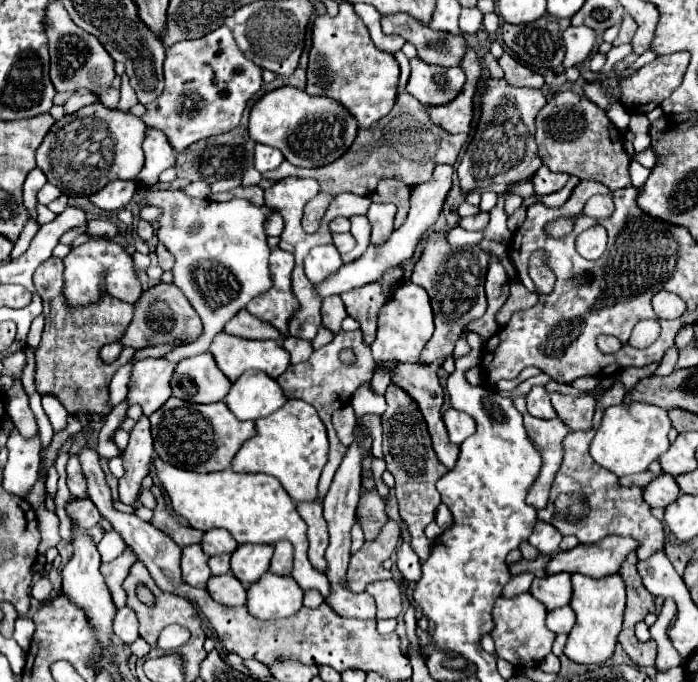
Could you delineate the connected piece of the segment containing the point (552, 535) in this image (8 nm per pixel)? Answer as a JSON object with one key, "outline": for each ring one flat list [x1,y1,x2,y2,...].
{"outline":[[537,522,533,528,533,534,529,536,529,544,533,544,541,554,553,554,557,552,557,546,561,542,559,530,555,530,547,522]]}

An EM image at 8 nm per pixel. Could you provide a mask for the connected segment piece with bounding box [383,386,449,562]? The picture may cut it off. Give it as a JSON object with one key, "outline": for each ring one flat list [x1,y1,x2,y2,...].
{"outline":[[395,386,387,388,387,410,383,414,383,458,387,462,387,470,395,478,395,492,399,494,399,514,409,526,413,550,417,552,419,560,425,562,431,554,431,540,427,540,423,530,429,522,435,520,435,510,441,504,435,484,443,474,449,472,449,468,439,462,435,450,431,448,427,424,419,408,415,408,411,398]]}

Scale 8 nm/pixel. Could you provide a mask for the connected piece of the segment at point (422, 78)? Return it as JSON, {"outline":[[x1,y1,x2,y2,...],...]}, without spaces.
{"outline":[[411,60,411,78,407,92,423,104,447,104,455,98,465,82,461,68,427,66,423,60]]}

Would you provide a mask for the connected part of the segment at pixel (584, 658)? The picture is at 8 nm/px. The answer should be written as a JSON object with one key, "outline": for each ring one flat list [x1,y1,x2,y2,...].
{"outline":[[571,574,573,596,569,606,573,608,577,620,569,632,565,644,565,656,577,664,603,664,607,662,617,646,617,636,621,632,623,610,625,610,625,584,619,574,607,578,587,578,583,574]]}

